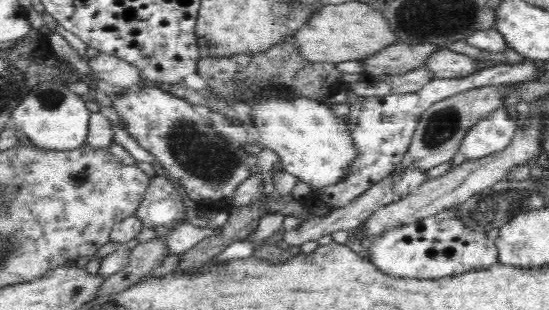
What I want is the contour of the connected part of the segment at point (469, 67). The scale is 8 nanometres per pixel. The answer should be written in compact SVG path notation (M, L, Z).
M444 48L435 52L425 66L433 70L435 78L462 78L482 70L484 63L466 54Z

